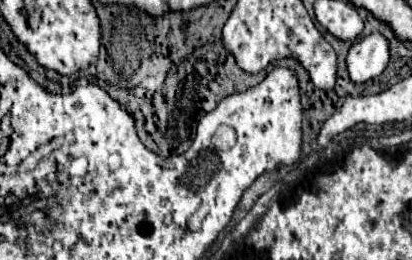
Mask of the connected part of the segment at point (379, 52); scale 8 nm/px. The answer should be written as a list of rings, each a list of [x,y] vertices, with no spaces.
[[[371,32],[369,36],[359,38],[349,48],[347,68],[351,80],[357,84],[379,76],[387,64],[389,64],[389,40],[379,32]]]

